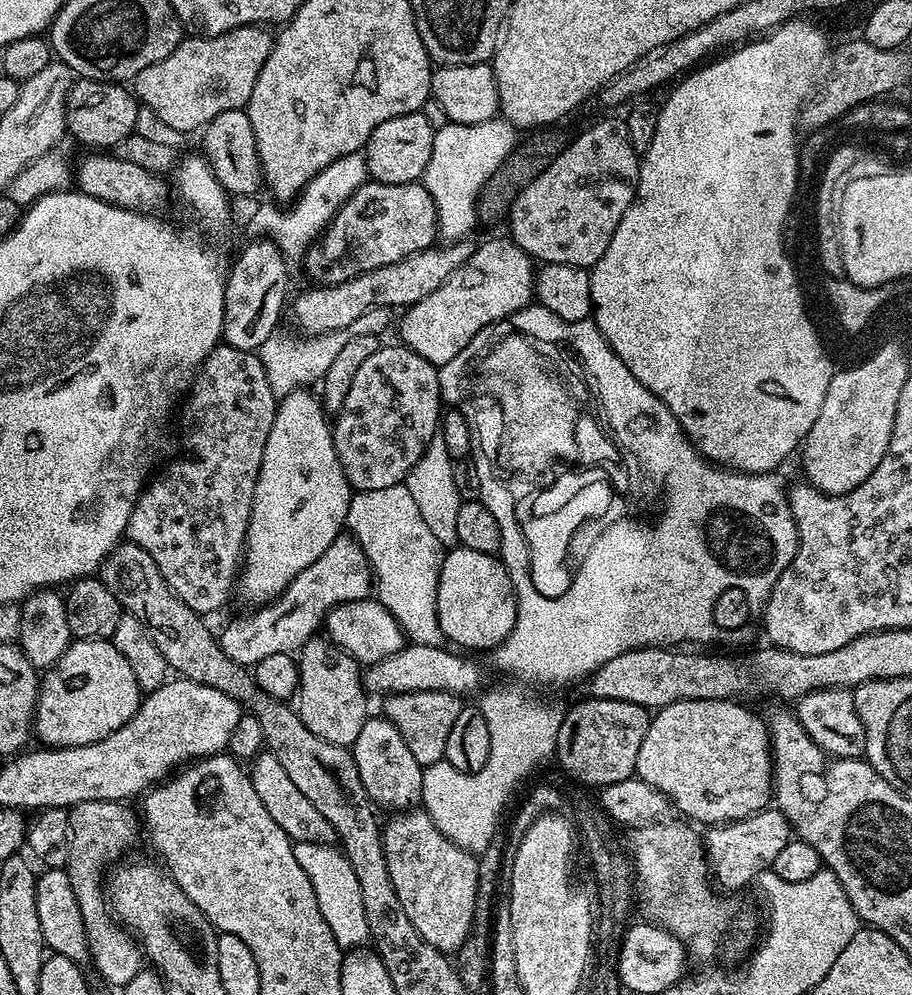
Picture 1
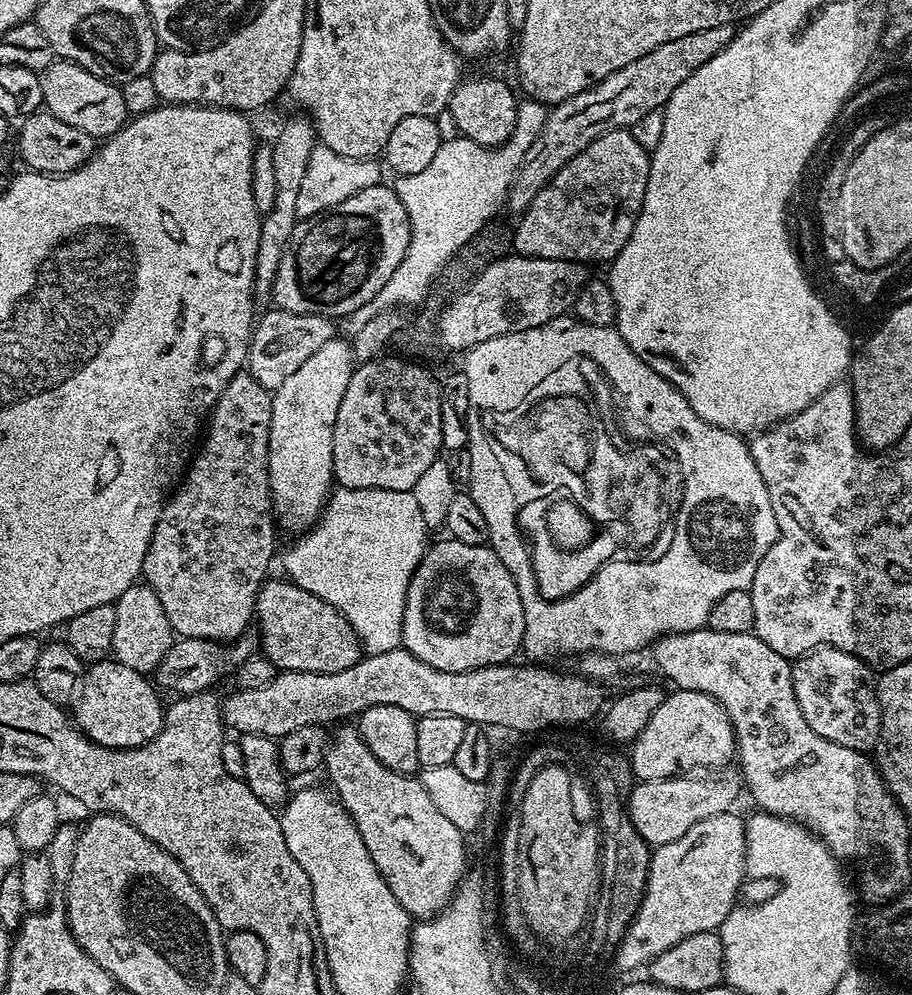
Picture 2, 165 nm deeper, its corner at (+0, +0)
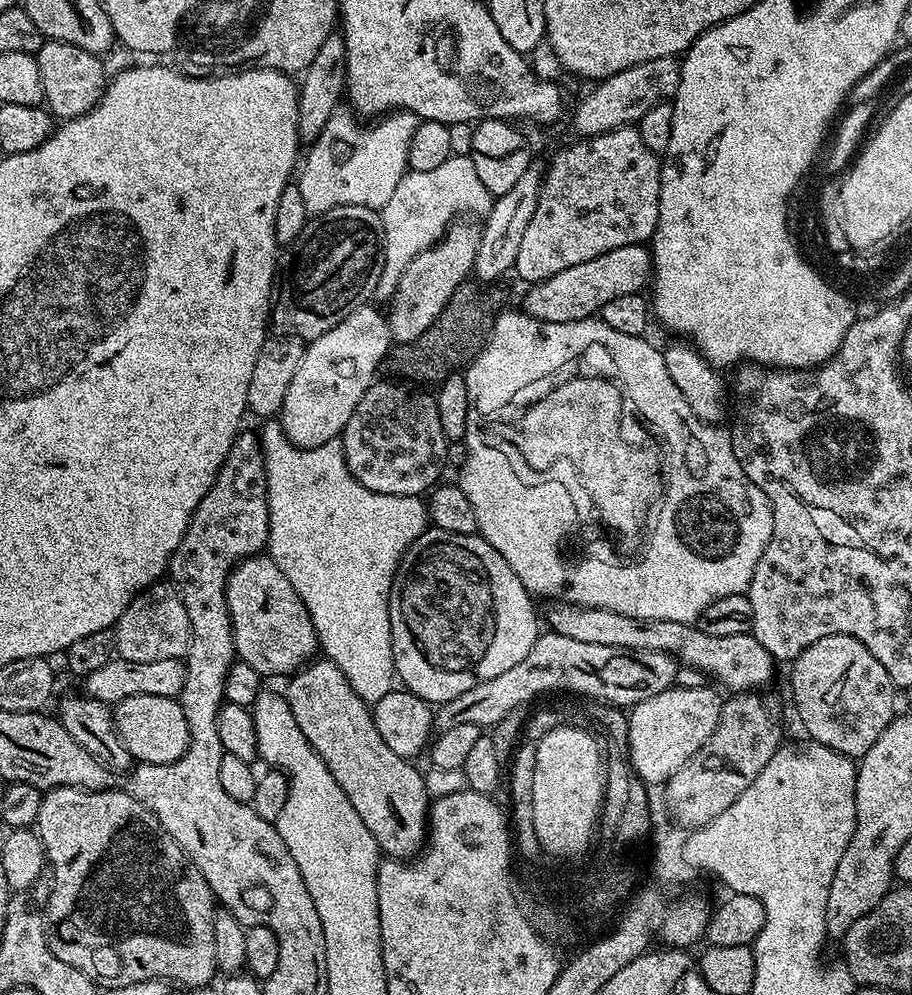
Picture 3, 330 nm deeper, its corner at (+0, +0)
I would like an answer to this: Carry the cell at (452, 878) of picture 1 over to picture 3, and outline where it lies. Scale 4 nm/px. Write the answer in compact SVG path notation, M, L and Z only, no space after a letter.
M313 659L300 671L292 673L287 684L286 699L294 722L298 722L298 730L306 734L306 742L310 742L318 758L326 762L338 786L342 786L346 798L350 798L350 806L358 810L358 818L362 818L366 830L374 834L374 842L381 853L388 858L415 857L424 847L430 827L430 797L424 785L424 772L416 769L411 759L394 754L394 750L386 746L382 734L378 734L378 726L374 726L370 705L356 693L335 660Z

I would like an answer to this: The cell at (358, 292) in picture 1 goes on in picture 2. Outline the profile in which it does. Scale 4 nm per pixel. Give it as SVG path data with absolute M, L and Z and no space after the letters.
M271 310L264 317L255 321L252 329L252 341L248 347L246 371L254 377L263 388L274 390L314 354L321 346L326 346L334 338L333 321L327 316L318 314L290 314L279 310Z

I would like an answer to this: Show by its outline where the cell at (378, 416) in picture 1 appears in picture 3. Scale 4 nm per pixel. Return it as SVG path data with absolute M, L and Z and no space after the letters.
M387 379L373 382L362 394L362 402L354 406L354 414L350 414L350 422L346 422L342 433L344 461L350 474L366 490L423 497L446 472L449 440L444 436L442 418L438 418L436 398L431 391Z

